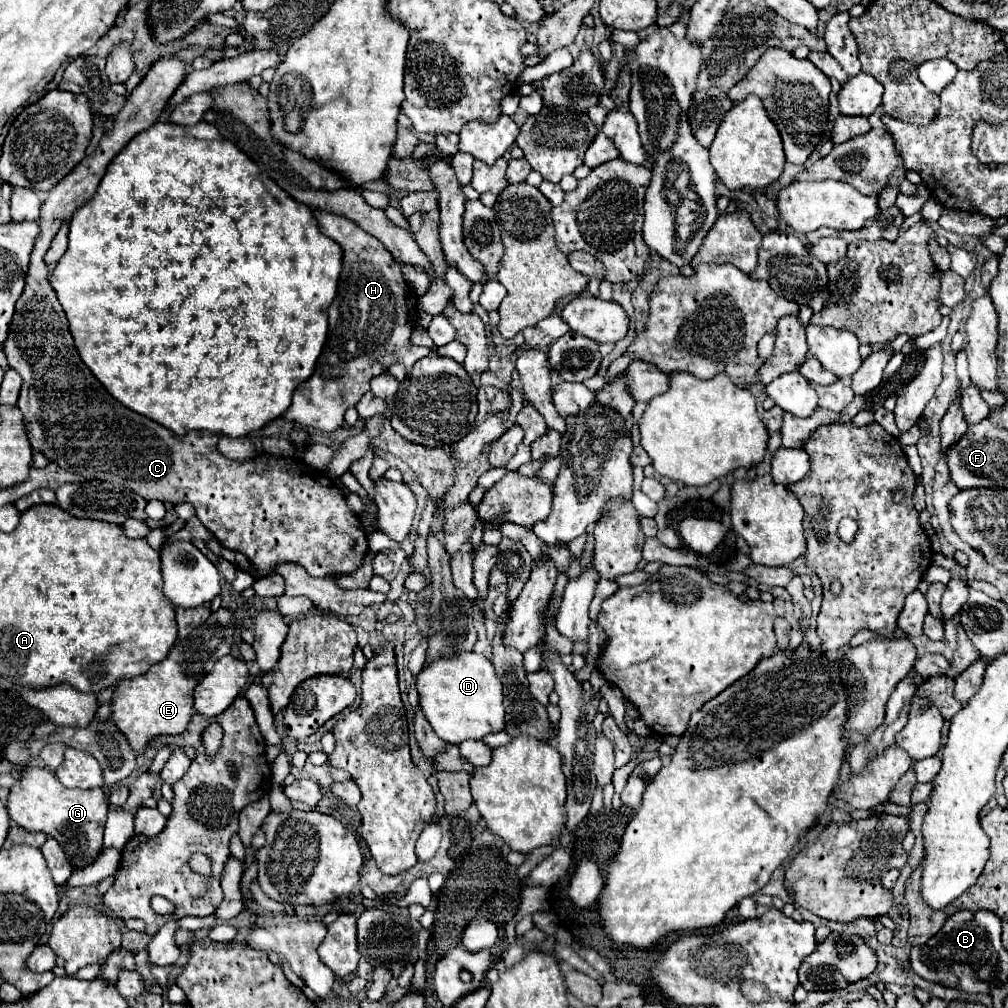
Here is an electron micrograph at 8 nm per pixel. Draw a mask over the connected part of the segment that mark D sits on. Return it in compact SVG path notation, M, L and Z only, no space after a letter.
M455 654L453 658L439 658L425 666L417 676L417 690L419 690L419 704L423 714L433 726L433 732L447 744L459 746L463 740L481 740L487 734L497 734L505 730L505 708L503 708L503 686L497 678L493 664L483 654Z

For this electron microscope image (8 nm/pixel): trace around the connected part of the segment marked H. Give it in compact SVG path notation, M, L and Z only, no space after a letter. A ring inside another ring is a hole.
M313 210L313 216L317 218L317 224L325 236L335 240L343 250L343 268L339 276L339 288L337 296L329 306L329 338L323 348L323 354L317 360L313 376L297 386L293 392L293 402L289 410L283 414L285 422L295 422L301 426L311 426L323 432L333 432L339 426L343 426L343 414L347 408L353 408L363 394L371 390L369 382L371 378L387 372L387 368L395 362L403 364L405 368L411 368L419 358L427 356L431 350L413 346L409 342L409 336L413 328L417 326L417 298L413 296L413 290L407 282L403 282L401 264L393 260L393 256L385 250L385 246L365 230L361 230L357 224L351 224L347 218L341 218L337 214L331 214L327 210Z

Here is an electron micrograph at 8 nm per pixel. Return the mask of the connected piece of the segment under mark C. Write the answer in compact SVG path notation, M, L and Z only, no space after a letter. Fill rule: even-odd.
M161 58L155 62L155 66L147 72L147 76L141 80L141 84L129 94L123 110L115 116L115 124L103 134L99 146L95 152L87 158L83 158L71 172L65 176L49 194L47 200L41 206L41 218L39 218L39 236L35 240L29 272L25 278L25 290L21 298L15 304L15 316L9 328L9 338L3 344L3 352L7 356L7 362L13 370L19 372L23 378L23 388L19 394L19 410L23 412L27 438L33 446L33 450L45 454L51 462L59 464L63 470L81 474L85 478L95 480L107 480L107 482L119 482L123 486L129 486L131 490L139 492L141 496L185 496L191 500L161 500L161 502L191 502L197 510L199 520L205 524L207 530L225 546L237 552L243 552L257 572L271 574L273 566L279 562L297 562L301 564L309 574L313 576L341 576L351 574L357 570L369 550L367 546L367 534L361 526L361 520L349 510L345 496L341 490L329 482L329 478L323 476L323 472L315 468L307 468L303 460L291 460L291 458L273 458L267 454L261 454L261 458L253 458L247 462L229 460L215 448L217 434L209 432L197 432L197 454L193 448L193 442L189 438L177 438L171 430L163 428L161 424L127 410L123 404L119 404L115 398L111 398L101 382L95 380L95 376L89 372L89 368L81 362L73 336L69 332L69 324L65 318L65 312L55 296L53 286L49 284L47 276L47 264L43 260L45 252L51 246L51 240L55 238L59 226L73 216L73 212L85 204L97 190L107 164L115 158L115 154L139 132L153 126L167 110L169 98L177 90L177 86L185 78L185 64L177 58Z

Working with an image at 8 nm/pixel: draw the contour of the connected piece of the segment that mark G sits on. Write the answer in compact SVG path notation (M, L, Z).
M25 768L21 770L23 778L11 788L7 810L15 824L27 832L43 832L59 842L59 846L69 856L73 870L91 866L103 850L103 830L107 822L109 802L103 788L77 790L65 788L59 778L45 768Z

